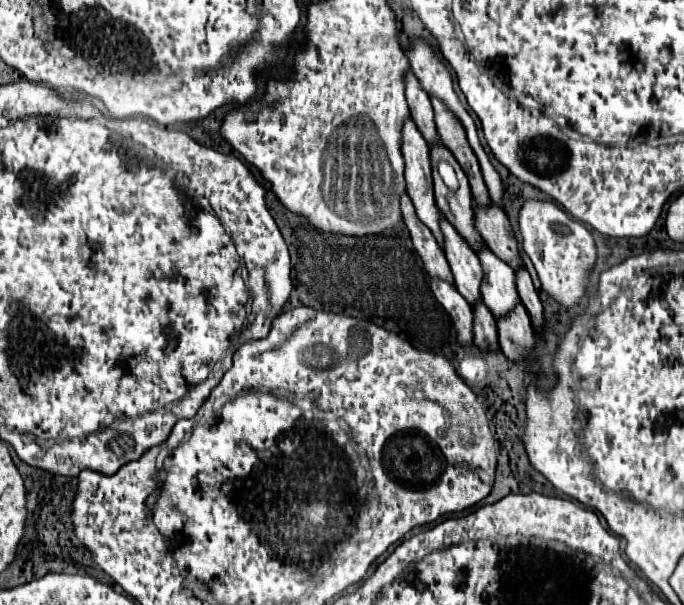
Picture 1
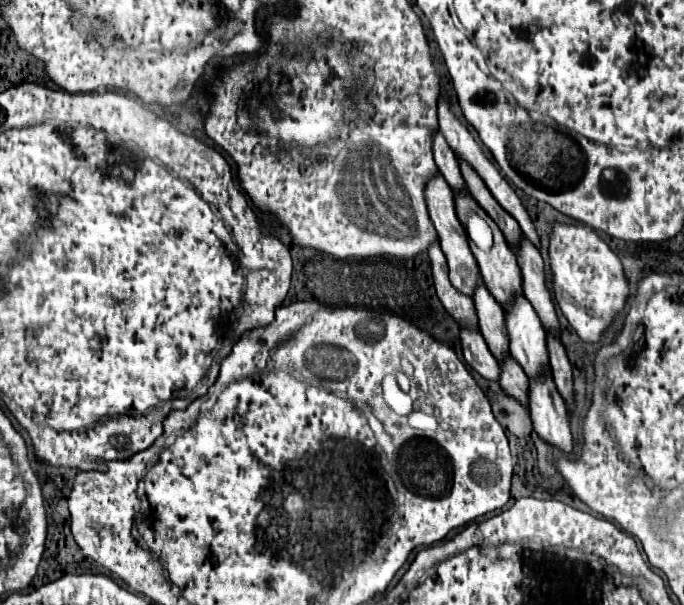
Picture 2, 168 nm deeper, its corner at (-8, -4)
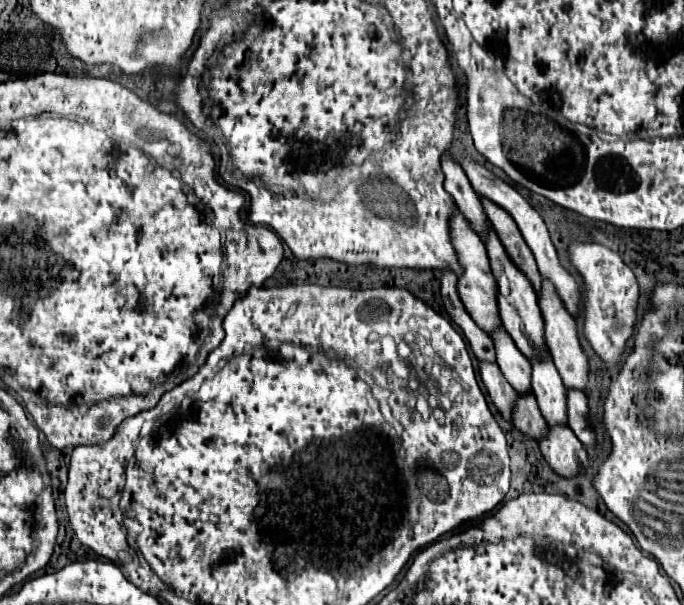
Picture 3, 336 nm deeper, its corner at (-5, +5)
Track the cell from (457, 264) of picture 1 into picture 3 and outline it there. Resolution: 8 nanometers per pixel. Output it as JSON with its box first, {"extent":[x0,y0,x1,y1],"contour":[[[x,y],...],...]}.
{"extent":[491,327,531,393],"contour":[[[497,327],[491,333],[491,339],[495,345],[497,365],[501,367],[503,375],[511,383],[511,387],[519,393],[531,391],[531,387],[529,387],[529,359],[525,359],[525,355],[517,349],[511,335],[503,327]]]}

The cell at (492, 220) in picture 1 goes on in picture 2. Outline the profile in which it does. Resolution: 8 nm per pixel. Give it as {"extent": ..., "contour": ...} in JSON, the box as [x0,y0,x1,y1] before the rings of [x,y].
{"extent":[516,238,560,336],"contour":[[[522,238],[516,248],[518,264],[522,268],[522,288],[528,302],[536,308],[540,322],[546,332],[552,332],[552,336],[560,336],[560,322],[554,308],[554,298],[546,286],[546,272],[544,272],[544,260],[540,252]]]}

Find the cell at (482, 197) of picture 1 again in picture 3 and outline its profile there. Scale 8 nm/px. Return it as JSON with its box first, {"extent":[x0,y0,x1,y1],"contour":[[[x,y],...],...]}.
{"extent":[479,195,539,287],"contour":[[[479,195],[479,201],[483,205],[483,211],[487,213],[487,219],[495,227],[505,251],[513,259],[513,263],[517,263],[517,267],[527,273],[533,287],[537,287],[537,273],[539,271],[537,271],[537,265],[535,265],[535,257],[533,257],[531,249],[527,247],[527,243],[523,241],[519,229],[515,227],[513,217],[505,209],[497,207],[497,203],[491,203],[489,199],[485,199],[481,195]]]}

